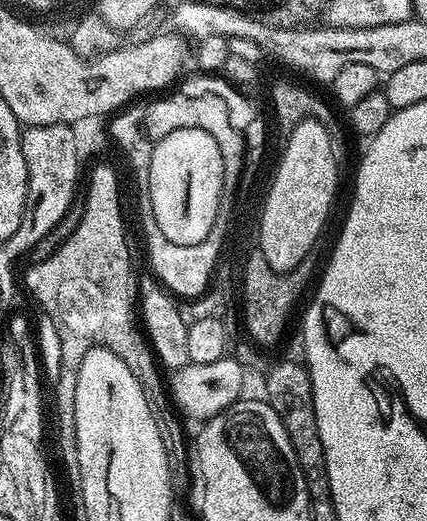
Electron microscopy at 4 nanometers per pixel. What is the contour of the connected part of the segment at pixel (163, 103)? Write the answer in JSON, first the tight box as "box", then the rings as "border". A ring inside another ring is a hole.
{"box":[144,91,244,185],"border":[[[179,91],[173,92],[173,97],[164,97],[168,95],[160,95],[149,104],[145,104],[144,108],[144,126],[148,128],[148,140],[155,143],[166,139],[166,135],[170,135],[174,131],[182,131],[183,129],[197,129],[198,131],[206,131],[206,135],[214,138],[214,143],[218,143],[218,151],[222,151],[222,171],[228,169],[228,185],[232,185],[232,181],[241,181],[241,173],[244,170],[244,137],[236,137],[237,129],[232,129],[232,125],[228,125],[228,113],[224,113],[224,105],[220,105],[220,101],[216,101],[215,95],[187,96]]]}

